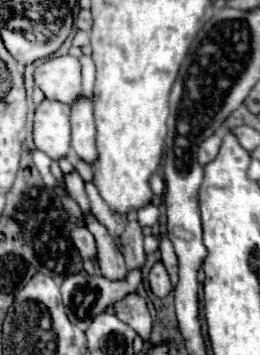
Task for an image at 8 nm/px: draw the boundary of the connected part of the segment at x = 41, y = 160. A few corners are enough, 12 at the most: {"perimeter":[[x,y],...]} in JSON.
{"perimeter":[[41,150],[33,152],[33,162],[47,186],[57,186],[51,174],[51,158]]}

